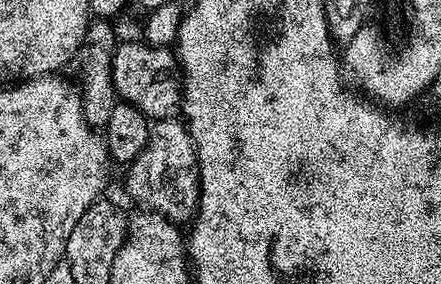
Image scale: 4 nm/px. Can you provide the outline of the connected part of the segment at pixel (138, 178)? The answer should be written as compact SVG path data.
M174 117L155 120L150 138L126 173L126 189L132 200L143 210L158 213L175 223L193 222L198 215L198 156L194 140L185 124Z

